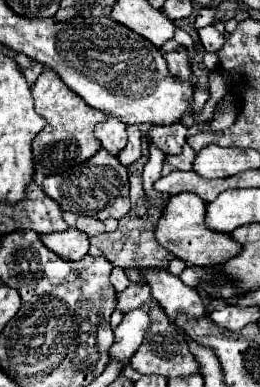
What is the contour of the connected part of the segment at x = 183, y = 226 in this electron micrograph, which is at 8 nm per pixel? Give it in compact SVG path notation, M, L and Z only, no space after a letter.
M180 193L170 197L164 215L156 227L156 239L164 245L174 257L204 267L204 265L218 265L226 263L228 259L236 257L242 251L242 245L232 239L228 233L214 233L206 229L206 203L194 193Z

